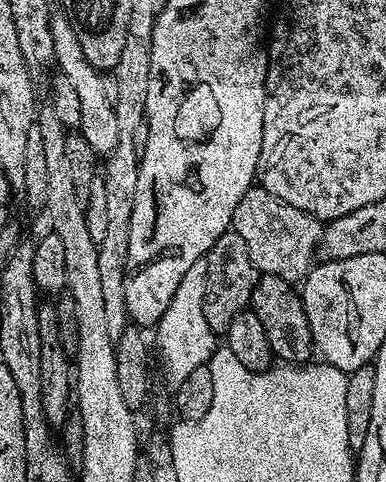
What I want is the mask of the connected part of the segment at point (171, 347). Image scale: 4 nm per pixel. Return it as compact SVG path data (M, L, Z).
M205 260L197 261L188 269L188 275L182 276L180 287L172 297L168 311L158 320L158 349L162 352L162 369L171 381L171 386L178 386L196 367L207 364L216 348L216 334L208 327L204 319L204 295L206 294L206 276L208 267Z

